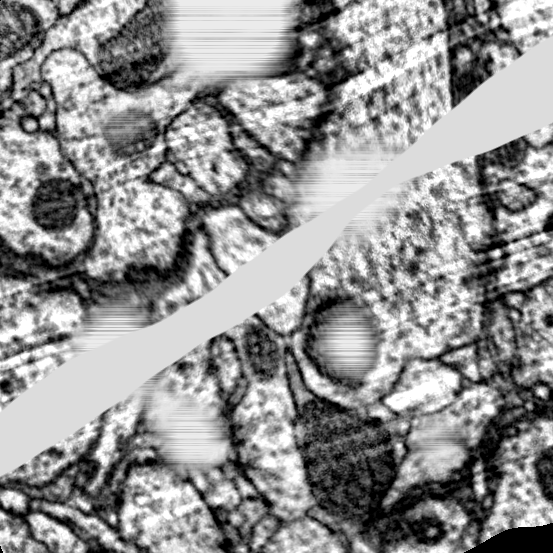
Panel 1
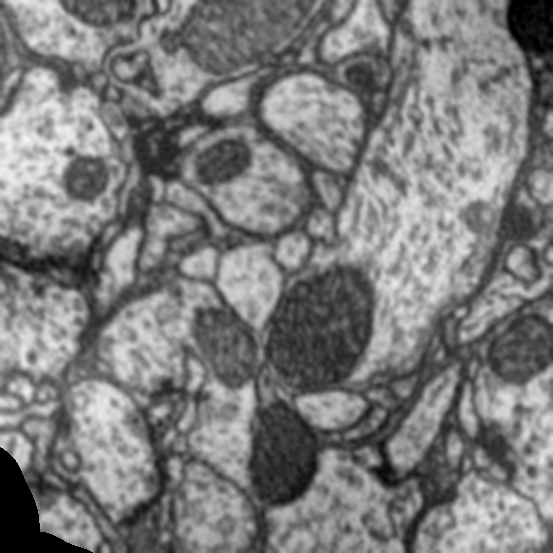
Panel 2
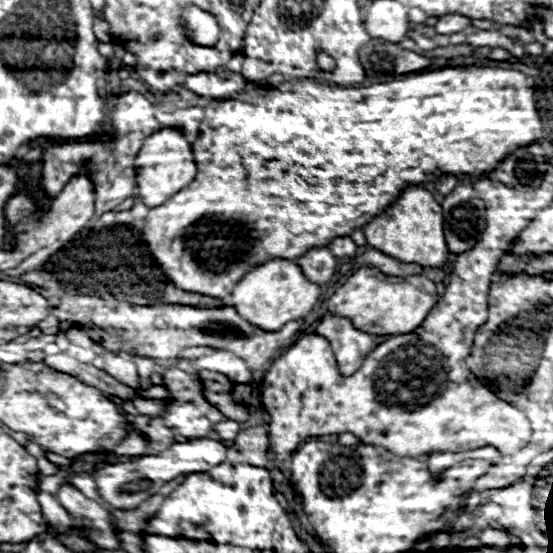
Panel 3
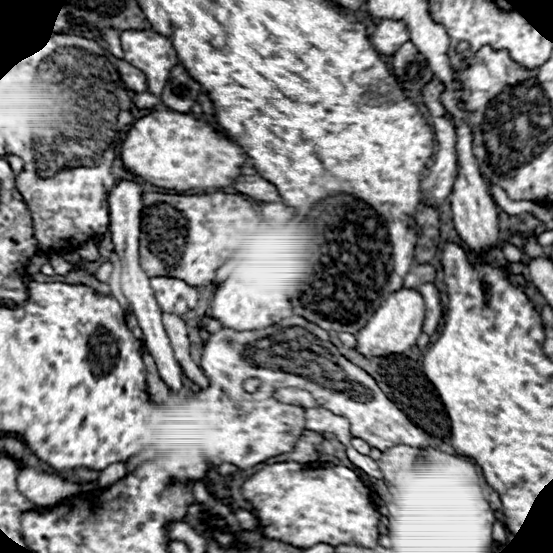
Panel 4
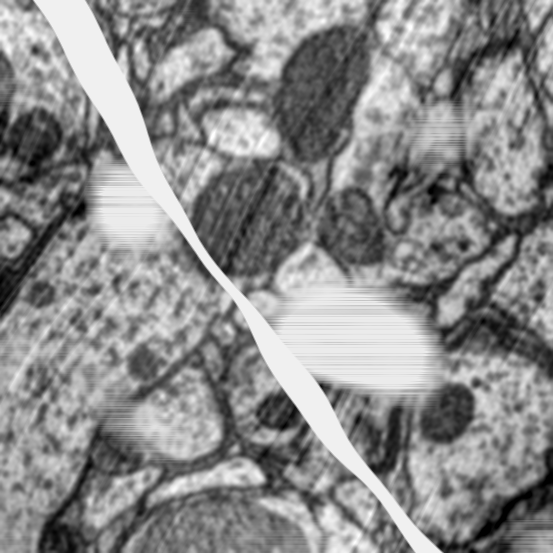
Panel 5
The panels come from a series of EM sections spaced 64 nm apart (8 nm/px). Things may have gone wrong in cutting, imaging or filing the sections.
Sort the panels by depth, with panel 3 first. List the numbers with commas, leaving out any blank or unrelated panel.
3, 1, 5, 2, 4

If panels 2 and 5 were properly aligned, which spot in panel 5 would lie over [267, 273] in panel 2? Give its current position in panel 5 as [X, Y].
[292, 285]

